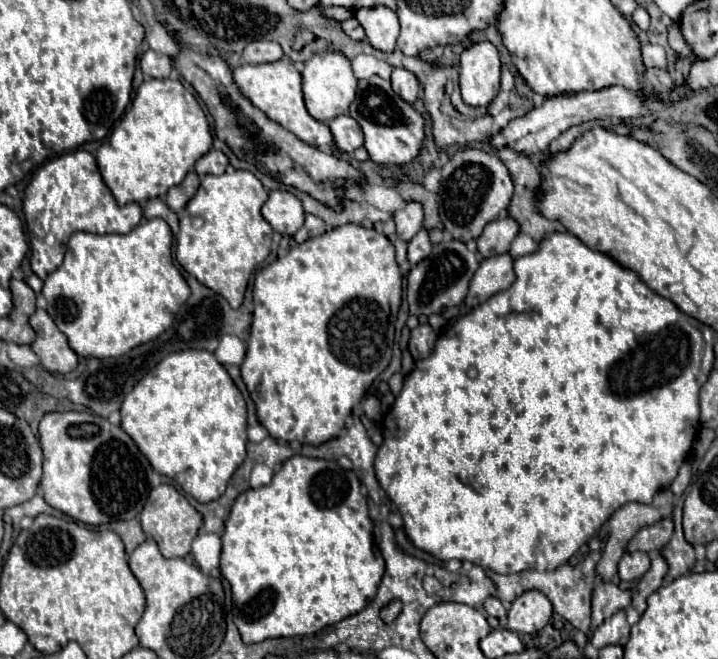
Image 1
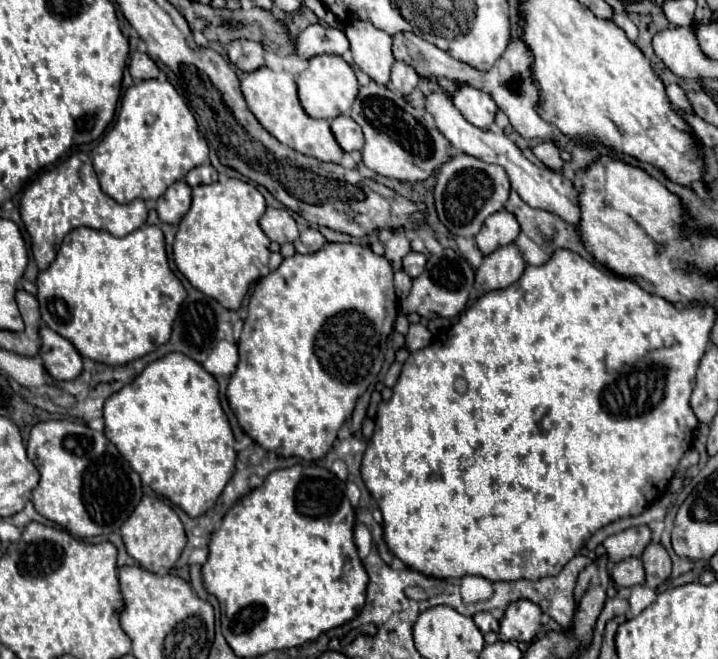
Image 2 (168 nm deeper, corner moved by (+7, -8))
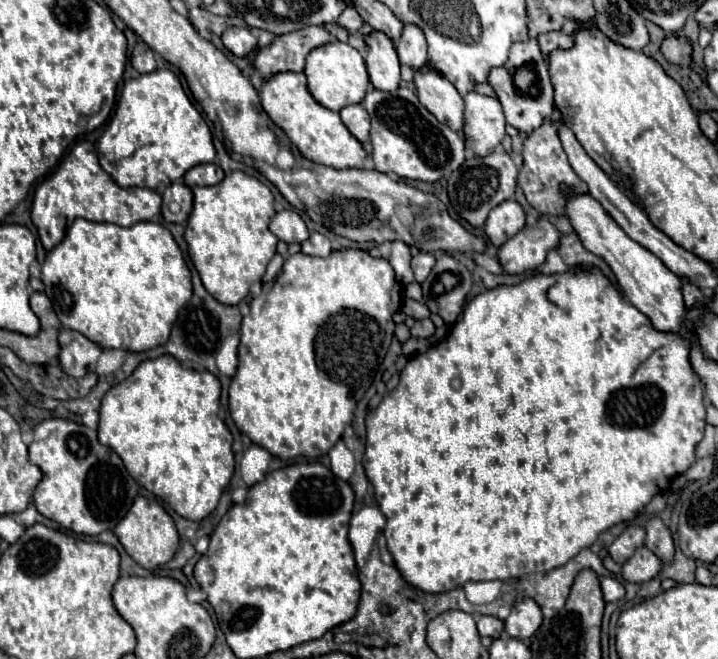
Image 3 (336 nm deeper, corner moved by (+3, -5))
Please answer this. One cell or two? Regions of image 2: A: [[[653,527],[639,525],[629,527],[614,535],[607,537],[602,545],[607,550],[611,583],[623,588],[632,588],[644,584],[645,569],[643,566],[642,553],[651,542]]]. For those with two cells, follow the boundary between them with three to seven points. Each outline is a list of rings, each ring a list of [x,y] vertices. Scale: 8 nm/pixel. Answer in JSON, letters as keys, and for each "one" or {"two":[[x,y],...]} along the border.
{"A":{"two":[[639,558],[629,556],[611,564]]}}

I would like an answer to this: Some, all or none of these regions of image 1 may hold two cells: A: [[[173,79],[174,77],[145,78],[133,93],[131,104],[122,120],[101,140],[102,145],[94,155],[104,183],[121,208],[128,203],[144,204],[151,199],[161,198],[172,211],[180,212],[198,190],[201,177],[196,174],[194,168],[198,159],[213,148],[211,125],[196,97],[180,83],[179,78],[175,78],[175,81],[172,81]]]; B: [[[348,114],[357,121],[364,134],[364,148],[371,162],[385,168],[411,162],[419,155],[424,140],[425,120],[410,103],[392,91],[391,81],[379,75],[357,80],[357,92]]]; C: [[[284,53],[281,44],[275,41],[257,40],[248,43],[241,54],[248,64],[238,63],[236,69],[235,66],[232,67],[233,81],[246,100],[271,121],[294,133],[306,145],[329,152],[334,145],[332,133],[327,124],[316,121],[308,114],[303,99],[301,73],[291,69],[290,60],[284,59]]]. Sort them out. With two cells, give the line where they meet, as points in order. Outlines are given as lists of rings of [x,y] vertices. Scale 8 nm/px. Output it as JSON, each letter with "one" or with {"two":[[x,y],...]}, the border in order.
{"A":{"two":[[193,169],[177,185],[173,186],[164,198]]},"B":"one","C":{"two":[[283,59],[265,62],[248,64]]}}

